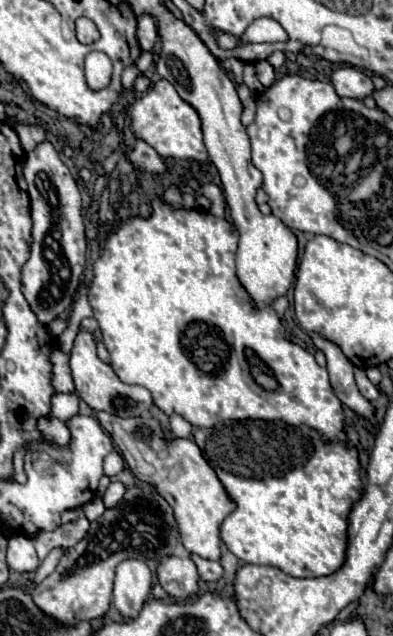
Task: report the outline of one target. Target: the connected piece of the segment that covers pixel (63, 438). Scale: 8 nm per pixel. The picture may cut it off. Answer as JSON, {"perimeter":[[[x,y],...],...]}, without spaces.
{"perimeter":[[[54,415],[40,417],[38,419],[38,431],[44,435],[44,439],[52,439],[58,445],[66,445],[70,441],[68,427],[60,419],[56,419]]]}

